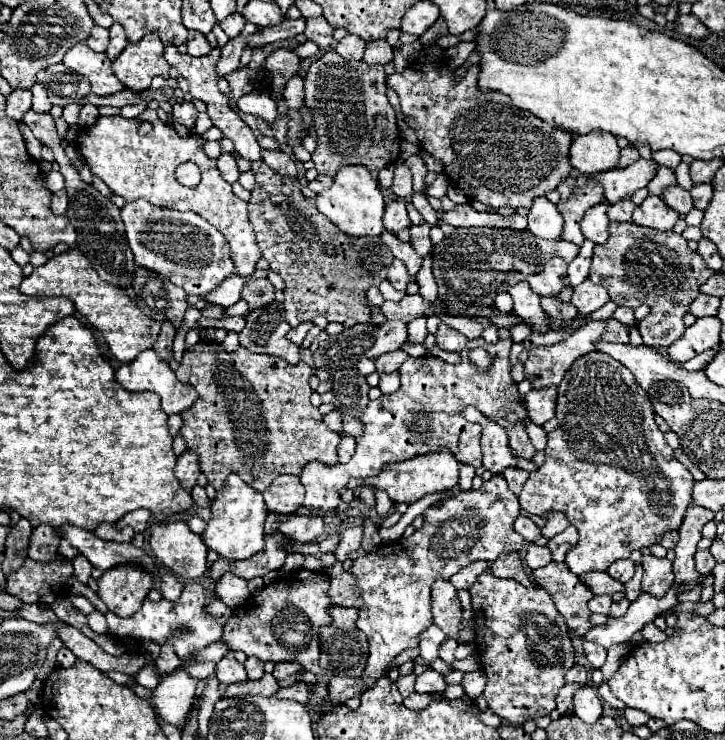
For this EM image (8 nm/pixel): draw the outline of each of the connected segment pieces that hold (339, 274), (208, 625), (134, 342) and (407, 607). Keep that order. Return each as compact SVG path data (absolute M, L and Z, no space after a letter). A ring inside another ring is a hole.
M255 161L252 163L252 173L256 175L256 185L254 185L254 189L252 189L252 199L248 201L248 211L250 211L250 223L252 223L252 227L254 227L254 233L256 233L256 241L258 241L258 247L260 247L260 251L262 251L262 257L270 263L270 271L274 271L274 273L278 273L282 279L284 279L284 283L286 283L286 291L284 291L284 295L286 295L286 299L284 299L284 311L286 311L286 321L292 325L292 327L298 327L300 323L304 323L304 321L312 321L314 317L318 317L318 315L324 315L328 321L336 321L336 323L344 323L346 319L354 319L356 323L368 323L370 321L370 309L368 309L368 301L366 301L366 291L368 291L368 287L372 287L372 285L380 285L380 281L384 281L386 279L386 273L388 273L388 267L390 267L390 263L392 263L392 259L394 259L394 255L390 253L390 249L382 243L382 239L380 237L348 237L348 235L344 235L334 223L330 223L318 209L316 209L316 203L314 203L314 199L306 199L304 195L302 195L302 191L300 191L300 181L298 181L298 177L280 177L276 171L272 171L264 161Z
M190 583L184 587L182 595L178 601L168 601L168 599L160 599L158 603L154 601L144 601L142 609L138 613L134 613L132 617L128 619L122 619L118 615L114 615L112 611L106 613L106 621L108 621L108 627L112 631L114 637L118 639L124 639L124 641L136 641L136 643L142 643L142 641L154 641L158 645L162 645L164 641L170 641L176 649L176 655L186 661L186 663L194 663L192 659L192 653L198 651L198 649L204 649L206 645L218 641L222 637L222 625L216 623L210 615L206 615L204 611L206 607L206 595L204 595L204 587L200 587L198 583ZM176 629L188 629L184 633L178 633Z
M70 249L62 255L56 255L48 259L46 265L36 267L30 277L26 277L20 285L20 291L34 297L66 297L74 303L74 309L90 321L92 327L102 331L112 355L120 363L132 363L138 353L152 349L158 333L160 323L146 317L126 295L124 289L112 287L106 281L98 277L98 273L92 269L90 261L78 251Z
M494 475L490 479L490 489L482 487L478 493L490 499L498 497L506 503L488 505L490 511L482 513L474 507L466 507L460 497L448 499L442 507L426 509L424 527L418 529L408 539L398 539L394 543L382 545L364 557L358 557L350 573L356 577L356 589L362 595L362 607L358 609L356 627L366 633L370 655L364 671L364 685L374 687L388 667L388 663L404 649L418 647L418 639L426 627L432 625L430 613L430 587L436 579L450 579L462 567L482 559L494 561L502 553L520 551L524 545L522 535L518 535L512 525L520 515L520 505L516 495L508 489L506 479Z

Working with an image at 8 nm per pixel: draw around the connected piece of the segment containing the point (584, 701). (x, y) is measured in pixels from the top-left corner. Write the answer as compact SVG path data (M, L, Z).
M580 687L574 693L574 715L586 723L594 723L602 717L602 701L592 687Z

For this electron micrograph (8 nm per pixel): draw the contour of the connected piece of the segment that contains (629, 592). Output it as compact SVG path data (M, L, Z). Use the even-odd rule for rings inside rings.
M636 565L636 575L625 583L625 598L633 602L641 594L642 565Z

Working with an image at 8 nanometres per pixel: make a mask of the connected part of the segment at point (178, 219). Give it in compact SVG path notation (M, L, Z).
M144 199L126 203L120 213L136 265L164 275L174 285L182 287L188 295L206 295L232 275L234 263L230 261L230 247L226 239L216 227L212 227L196 213L156 207Z

